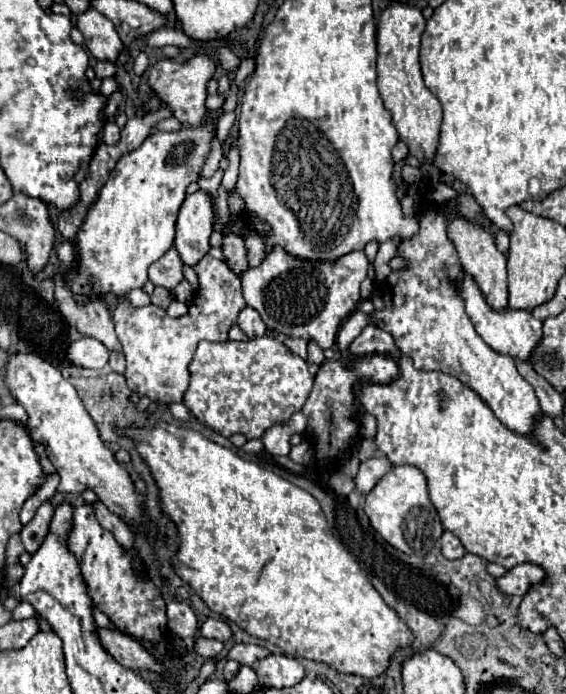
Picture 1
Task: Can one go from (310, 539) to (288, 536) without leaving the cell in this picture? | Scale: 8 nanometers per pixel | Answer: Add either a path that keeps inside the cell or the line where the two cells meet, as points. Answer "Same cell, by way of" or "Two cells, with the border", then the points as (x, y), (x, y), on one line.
Same cell, by way of (290, 540)

